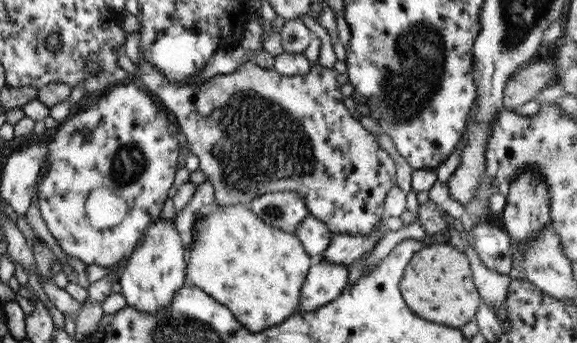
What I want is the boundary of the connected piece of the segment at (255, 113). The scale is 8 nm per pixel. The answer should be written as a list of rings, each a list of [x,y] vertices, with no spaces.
[[[319,60],[314,66],[310,66],[310,71],[306,75],[282,76],[276,70],[266,68],[262,69],[254,62],[248,61],[242,64],[240,68],[236,68],[232,74],[220,74],[214,76],[203,83],[173,83],[164,78],[164,74],[160,70],[156,70],[148,63],[136,63],[136,78],[135,82],[138,85],[146,86],[145,90],[149,90],[159,98],[172,116],[176,118],[180,132],[186,136],[186,141],[189,144],[192,152],[199,158],[200,170],[206,175],[207,181],[214,188],[215,202],[214,205],[230,206],[231,204],[246,204],[249,205],[260,193],[264,192],[297,192],[306,203],[309,214],[316,217],[320,222],[323,222],[332,234],[353,234],[353,235],[369,235],[382,220],[383,204],[387,194],[391,188],[397,184],[396,166],[394,159],[378,145],[375,141],[375,135],[360,124],[360,121],[354,118],[344,105],[344,96],[340,91],[342,85],[338,85],[334,68],[323,68]]]

